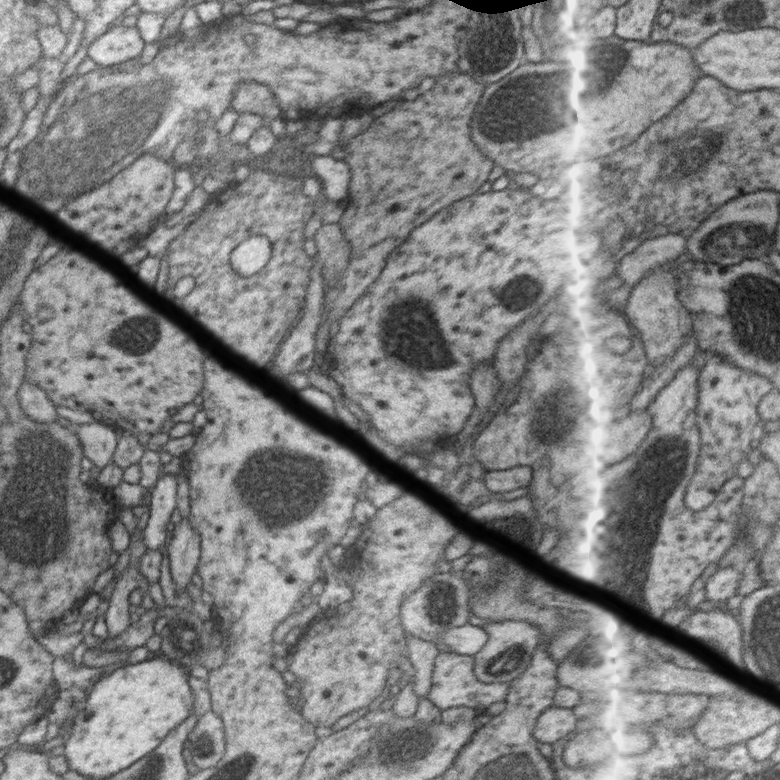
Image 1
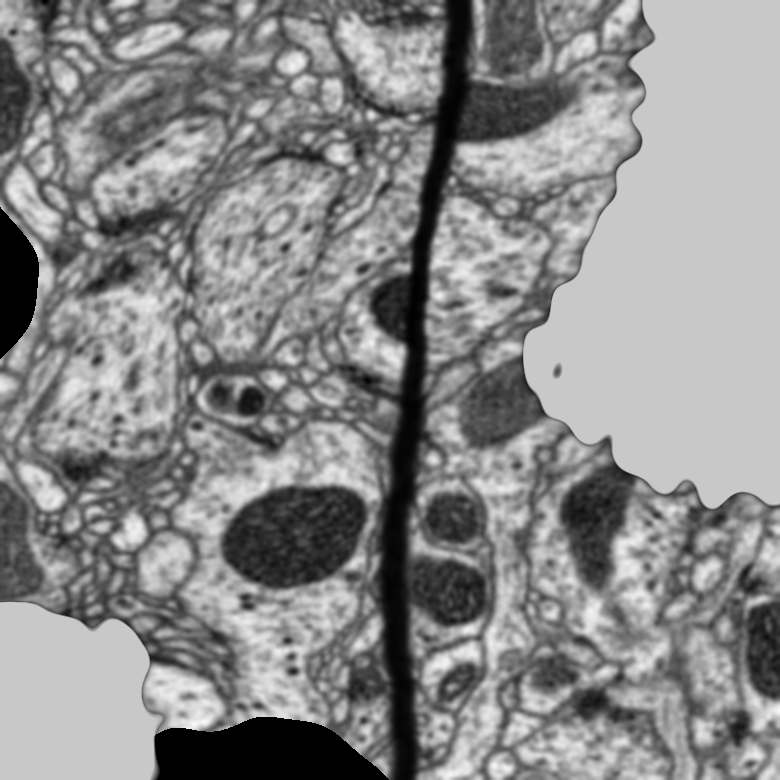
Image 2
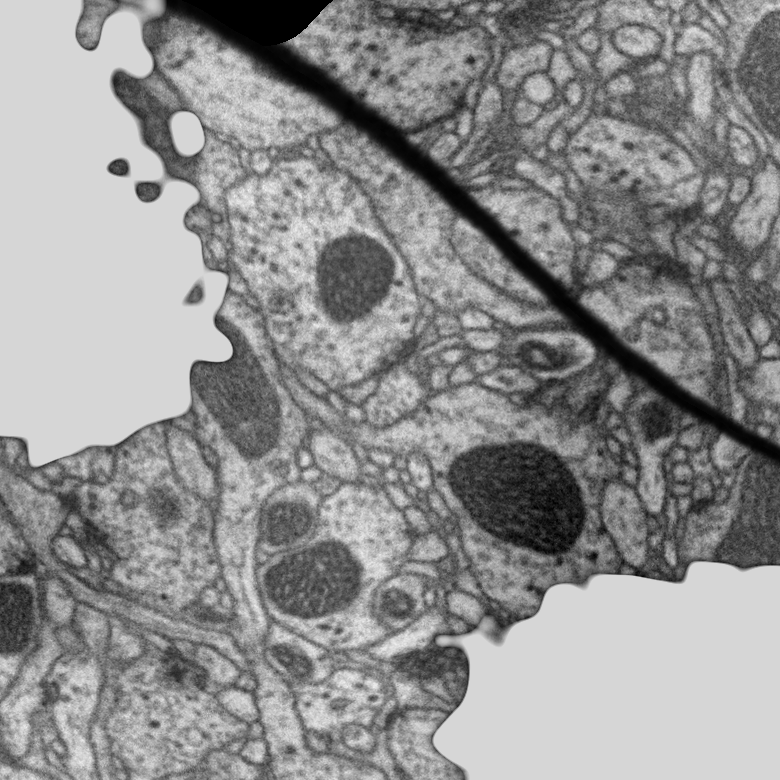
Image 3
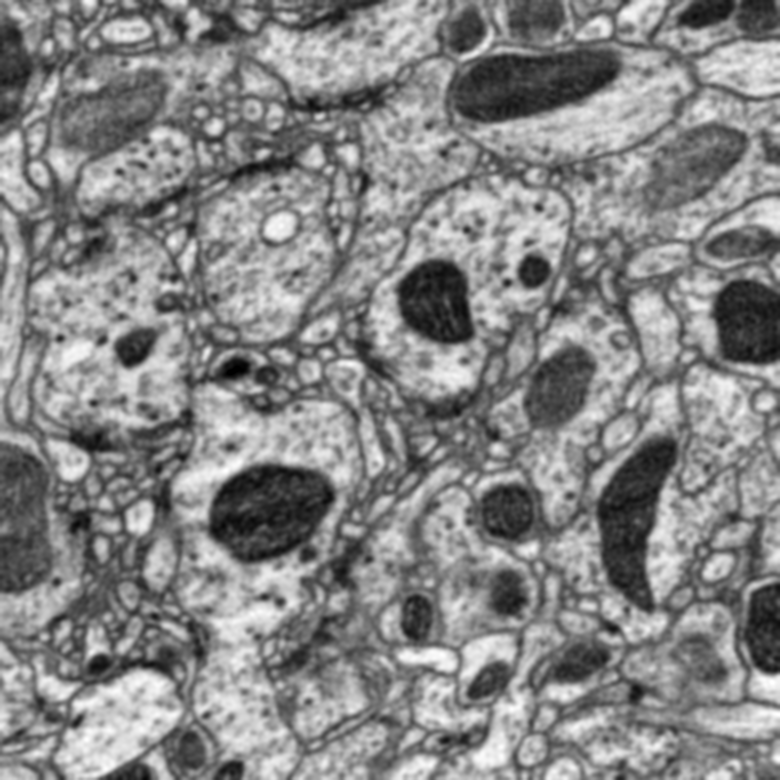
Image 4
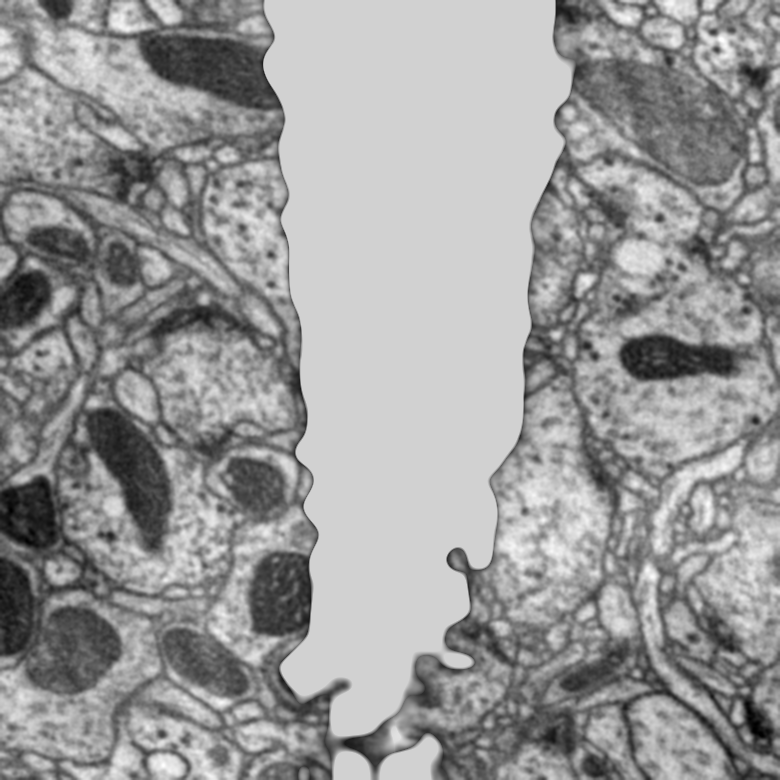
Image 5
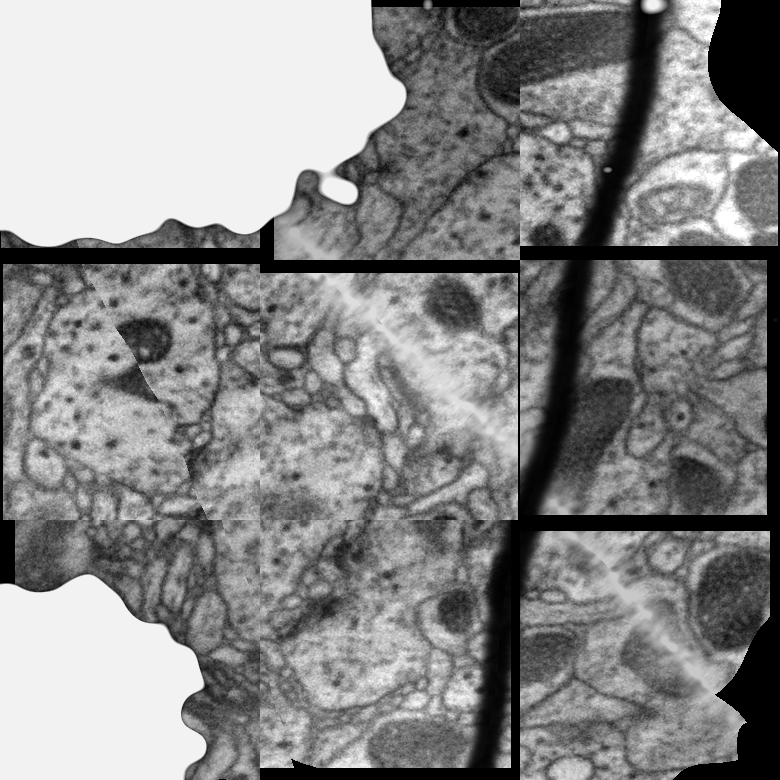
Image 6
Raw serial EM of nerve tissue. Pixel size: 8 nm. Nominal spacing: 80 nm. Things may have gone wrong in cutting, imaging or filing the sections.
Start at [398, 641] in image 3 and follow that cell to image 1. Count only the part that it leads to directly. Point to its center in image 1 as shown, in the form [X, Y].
[468, 640]

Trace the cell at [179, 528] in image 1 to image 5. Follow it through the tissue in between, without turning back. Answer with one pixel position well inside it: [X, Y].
[614, 609]

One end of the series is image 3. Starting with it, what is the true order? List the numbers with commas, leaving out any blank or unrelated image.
3, 2, 4, 1, 6, 5

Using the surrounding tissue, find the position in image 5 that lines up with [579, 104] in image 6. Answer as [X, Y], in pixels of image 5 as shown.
[212, 129]

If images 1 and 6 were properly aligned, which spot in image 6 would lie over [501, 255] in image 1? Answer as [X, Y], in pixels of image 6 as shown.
[524, 199]

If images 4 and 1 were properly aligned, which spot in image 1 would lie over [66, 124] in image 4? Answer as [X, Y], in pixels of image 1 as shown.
[48, 157]

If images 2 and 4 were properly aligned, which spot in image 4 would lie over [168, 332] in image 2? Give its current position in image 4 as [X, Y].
[169, 315]

